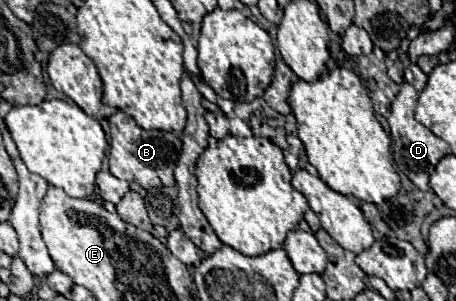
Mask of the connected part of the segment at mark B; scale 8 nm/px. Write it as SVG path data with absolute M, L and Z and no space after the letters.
M117 111L109 117L111 127L111 151L109 151L109 169L117 179L135 181L143 189L175 185L173 169L177 165L177 157L181 153L181 139L175 133L161 131L145 131L141 129L133 117L123 111Z

